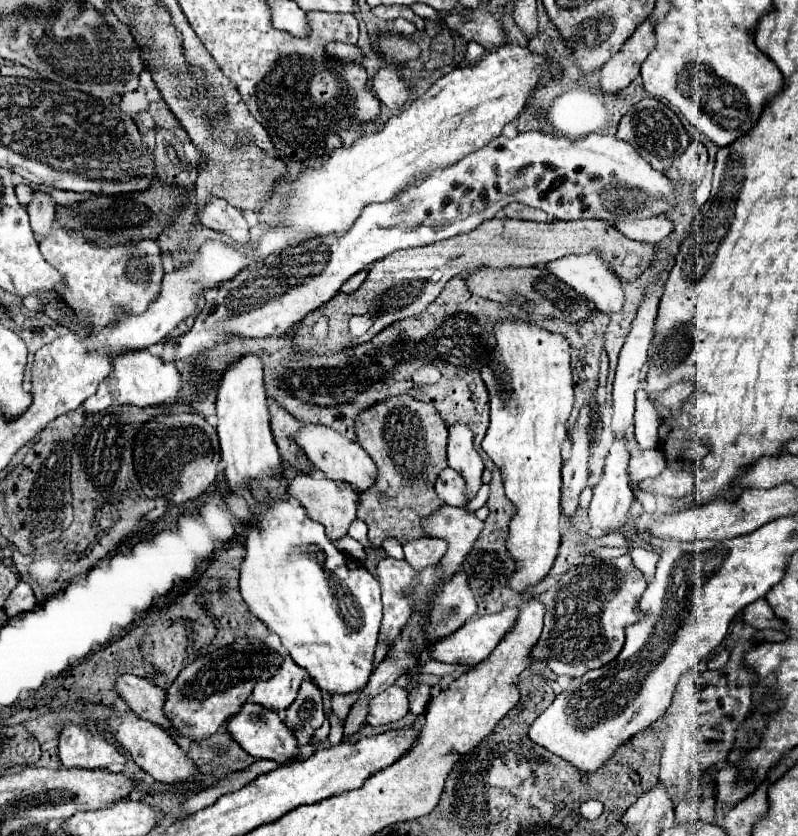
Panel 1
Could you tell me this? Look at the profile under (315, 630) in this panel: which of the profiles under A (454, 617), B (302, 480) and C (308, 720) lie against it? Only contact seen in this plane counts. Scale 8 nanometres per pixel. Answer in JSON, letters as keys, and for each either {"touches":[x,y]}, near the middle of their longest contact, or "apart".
{"A":{"touches":[381,619]},"B":{"touches":[311,518]},"C":{"touches":[316,685]}}

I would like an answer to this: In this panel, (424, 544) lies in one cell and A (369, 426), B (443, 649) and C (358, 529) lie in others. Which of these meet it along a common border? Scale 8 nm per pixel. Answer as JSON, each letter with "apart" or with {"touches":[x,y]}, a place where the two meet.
{"A":{"touches":[413,539]},"B":"apart","C":"apart"}

